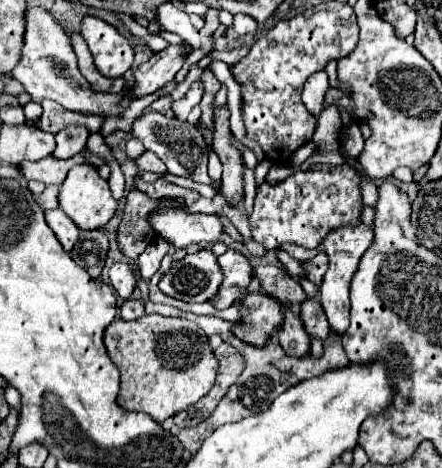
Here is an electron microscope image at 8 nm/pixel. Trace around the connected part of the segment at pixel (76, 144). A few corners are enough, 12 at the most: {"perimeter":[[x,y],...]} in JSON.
{"perimeter":[[69,125],[55,135],[57,159],[71,159],[85,149],[89,131]]}

